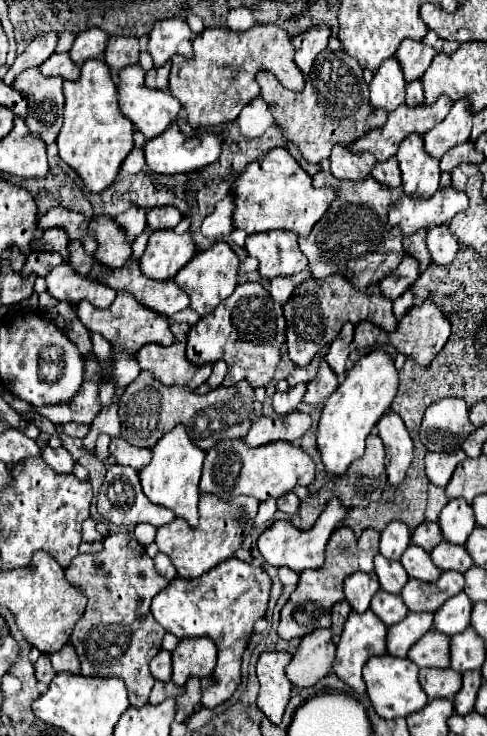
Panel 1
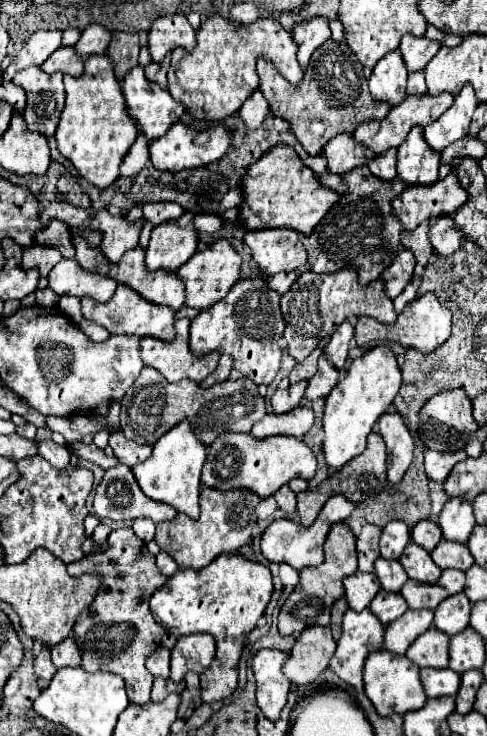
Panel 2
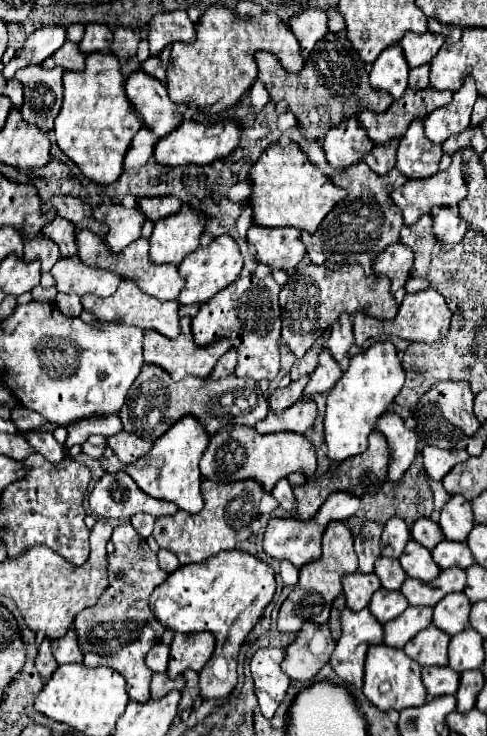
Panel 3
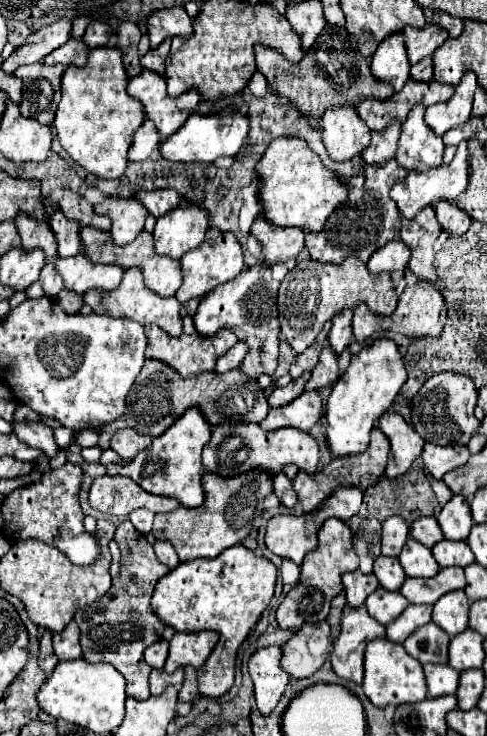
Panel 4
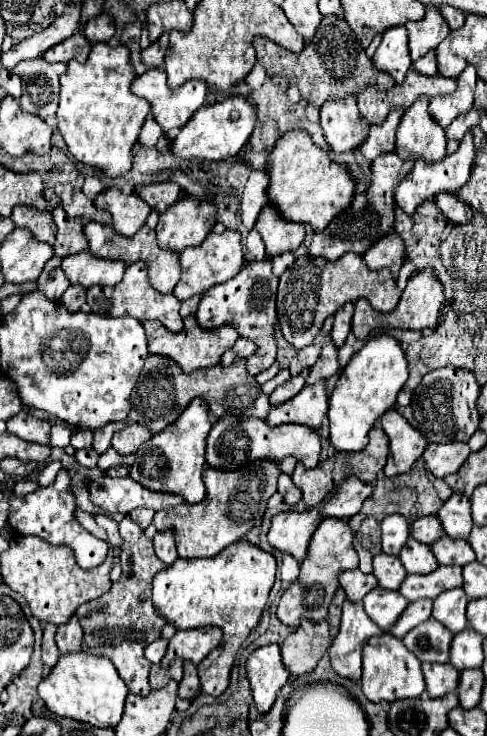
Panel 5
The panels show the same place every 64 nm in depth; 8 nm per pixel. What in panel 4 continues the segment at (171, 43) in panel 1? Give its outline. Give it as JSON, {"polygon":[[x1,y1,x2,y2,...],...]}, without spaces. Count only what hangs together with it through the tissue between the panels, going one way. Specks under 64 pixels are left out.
{"polygon":[[182,6,156,10,148,16,148,36,152,48,156,48,166,38,190,34,192,34,192,18,186,14]]}

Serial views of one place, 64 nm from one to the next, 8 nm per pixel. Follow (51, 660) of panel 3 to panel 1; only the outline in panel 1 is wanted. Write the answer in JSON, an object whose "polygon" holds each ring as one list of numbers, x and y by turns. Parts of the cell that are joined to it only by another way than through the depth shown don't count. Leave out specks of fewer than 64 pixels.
{"polygon":[[40,654,40,658,38,658,36,664,34,664,34,670,36,670,36,678,38,678,40,682,44,682,44,684,50,684,52,678,56,676,56,670,52,668,48,654]]}

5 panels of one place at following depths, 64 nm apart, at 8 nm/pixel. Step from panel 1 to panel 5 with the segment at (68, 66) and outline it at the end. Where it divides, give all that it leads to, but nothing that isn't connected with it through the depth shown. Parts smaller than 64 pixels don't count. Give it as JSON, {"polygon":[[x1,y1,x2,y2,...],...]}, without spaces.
{"polygon":[[74,32,68,40,62,40,60,44,54,44,44,52,44,58,48,62,68,62,68,60,78,60,84,62,90,54,90,42,82,32]]}

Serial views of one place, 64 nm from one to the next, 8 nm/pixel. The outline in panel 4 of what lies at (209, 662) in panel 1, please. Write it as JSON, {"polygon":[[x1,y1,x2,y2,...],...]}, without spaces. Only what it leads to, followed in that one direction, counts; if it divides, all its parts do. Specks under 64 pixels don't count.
{"polygon":[[212,630,176,632,174,638,170,640,170,652,164,664,164,672,172,674,178,666,188,666,188,664,200,668,214,650,218,638,220,636]]}

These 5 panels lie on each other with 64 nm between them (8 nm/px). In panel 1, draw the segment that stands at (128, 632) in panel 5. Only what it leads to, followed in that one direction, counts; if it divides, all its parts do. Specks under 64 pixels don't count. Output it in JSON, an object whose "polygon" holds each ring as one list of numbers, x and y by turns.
{"polygon":[[114,532,104,538,104,548,94,554,78,554,70,566,66,568,66,578,82,588,88,596,88,606,84,616,76,622,70,642,76,648,76,654,82,664,84,676,116,676,122,678,128,688,128,700,132,706,144,706,148,704,150,690,154,686,154,676,148,670,148,660,160,650,162,638,166,630,156,624,152,612,150,612,150,600,168,586,168,580,160,576,154,568,152,558,146,554,146,548,134,538,132,532]]}

